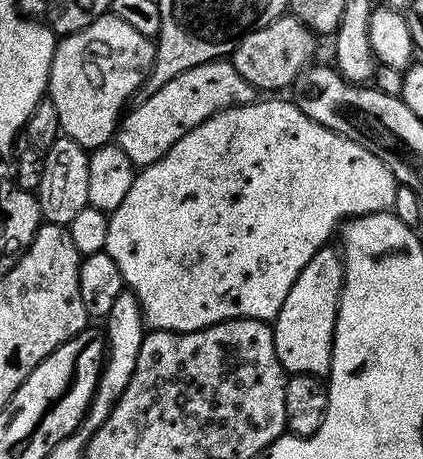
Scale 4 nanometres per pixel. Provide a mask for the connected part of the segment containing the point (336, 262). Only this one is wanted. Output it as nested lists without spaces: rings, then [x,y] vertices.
[[[324,244],[299,272],[276,320],[271,322],[274,351],[278,351],[278,363],[282,363],[285,374],[327,378],[332,369],[332,340],[343,290],[344,259],[341,250],[335,244]]]

